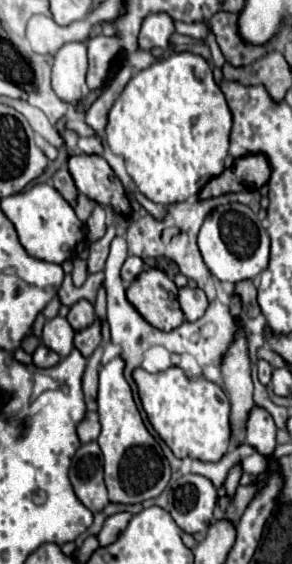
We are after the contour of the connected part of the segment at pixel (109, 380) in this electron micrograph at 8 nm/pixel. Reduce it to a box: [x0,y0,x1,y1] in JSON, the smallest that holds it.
[98,356,170,504]

